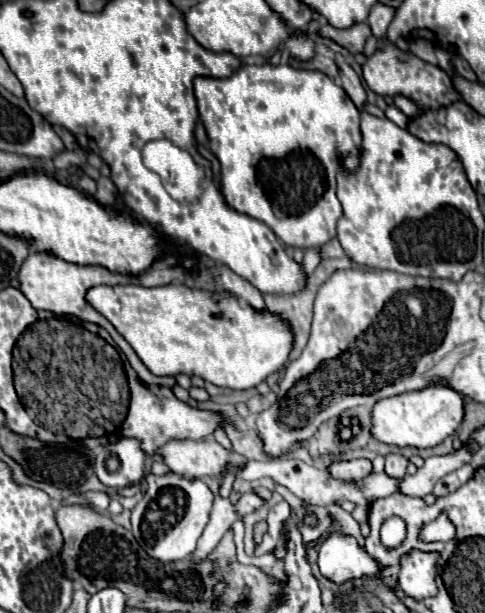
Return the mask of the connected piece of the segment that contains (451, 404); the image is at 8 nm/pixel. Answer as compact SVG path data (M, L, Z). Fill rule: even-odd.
M446 384L424 388L424 392L406 392L388 400L378 400L370 412L370 434L374 440L388 446L432 448L458 430L464 416L462 404L462 396L458 392L452 392Z

